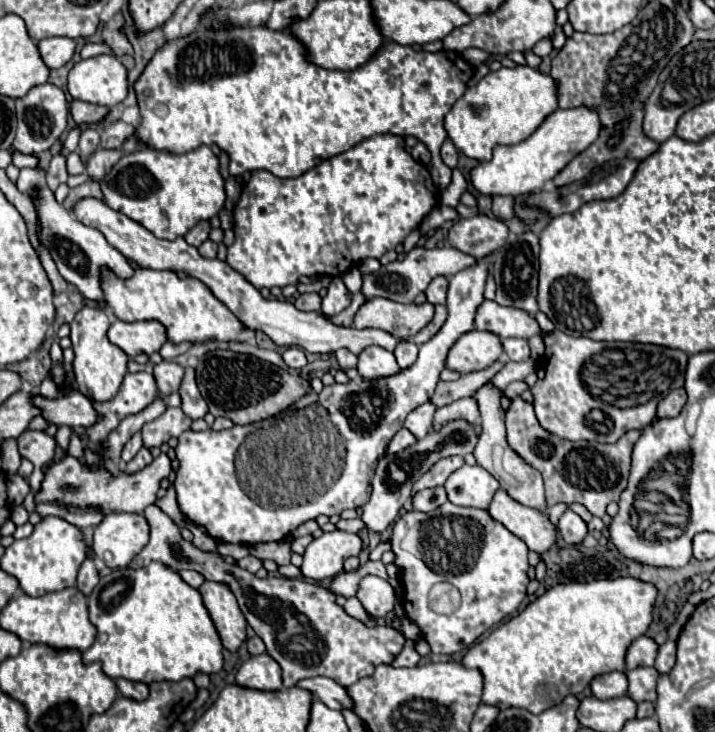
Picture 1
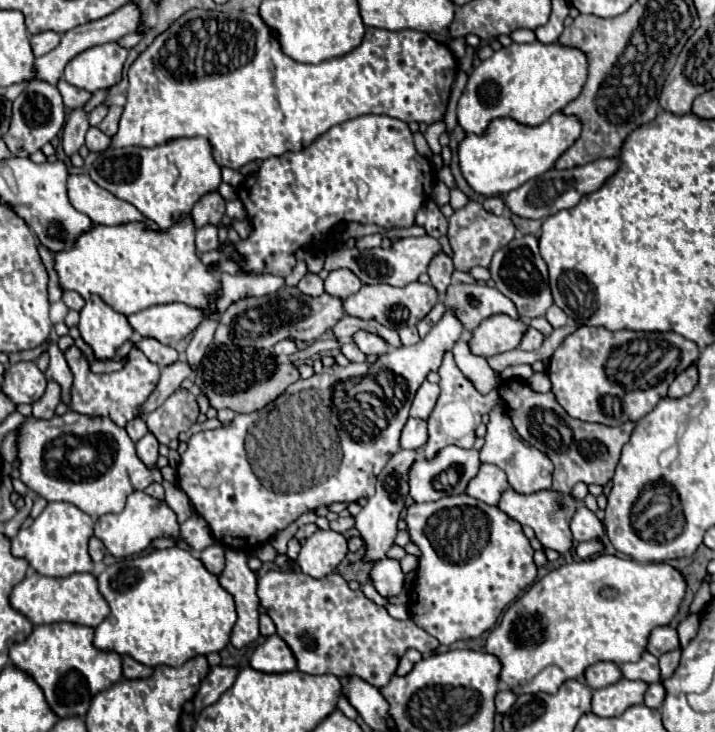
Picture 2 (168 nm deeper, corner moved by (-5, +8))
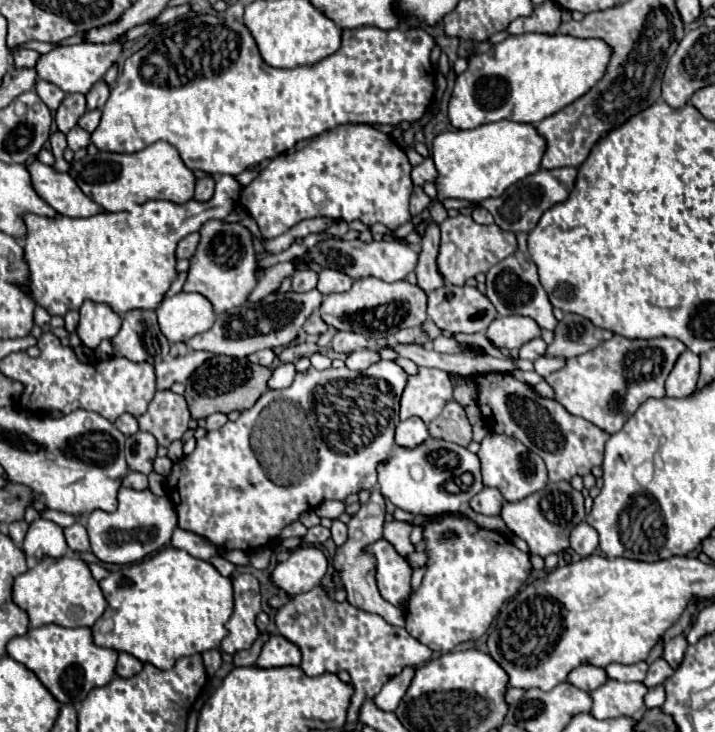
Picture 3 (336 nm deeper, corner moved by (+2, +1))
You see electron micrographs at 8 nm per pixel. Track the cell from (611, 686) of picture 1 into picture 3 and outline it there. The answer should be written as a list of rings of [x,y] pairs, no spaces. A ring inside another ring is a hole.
[[[580,665],[578,669],[574,669],[570,675],[568,675],[568,681],[582,689],[582,691],[594,691],[596,687],[602,687],[606,681],[608,681],[608,675],[604,669],[600,667],[594,667],[594,665]]]

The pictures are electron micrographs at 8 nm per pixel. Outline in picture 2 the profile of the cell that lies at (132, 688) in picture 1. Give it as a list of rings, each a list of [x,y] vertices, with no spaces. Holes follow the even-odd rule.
[[[123,656],[123,676],[125,678],[129,678],[129,680],[147,678],[147,676],[151,676],[151,672],[153,672],[153,668],[149,668],[145,664],[139,664],[131,656]]]

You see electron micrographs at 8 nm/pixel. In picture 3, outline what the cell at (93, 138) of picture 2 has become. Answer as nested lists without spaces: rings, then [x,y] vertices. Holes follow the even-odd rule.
[[[74,127],[74,129],[66,135],[66,139],[68,139],[68,147],[70,147],[72,151],[78,151],[78,149],[84,149],[84,147],[90,145],[90,135],[88,135],[82,127]]]

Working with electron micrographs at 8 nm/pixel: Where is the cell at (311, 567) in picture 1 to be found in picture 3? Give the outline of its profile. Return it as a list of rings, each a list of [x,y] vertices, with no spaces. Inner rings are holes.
[[[298,547],[288,561],[278,563],[272,579],[288,595],[298,595],[320,585],[328,569],[328,559],[318,547]]]

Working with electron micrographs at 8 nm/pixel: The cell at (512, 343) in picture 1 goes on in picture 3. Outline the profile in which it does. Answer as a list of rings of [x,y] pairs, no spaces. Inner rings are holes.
[[[536,337],[536,339],[532,339],[532,341],[528,341],[528,343],[524,343],[524,345],[520,347],[518,357],[520,357],[520,359],[530,359],[530,361],[534,361],[534,359],[538,359],[540,355],[544,355],[544,351],[546,351],[546,343],[544,343],[540,337]]]

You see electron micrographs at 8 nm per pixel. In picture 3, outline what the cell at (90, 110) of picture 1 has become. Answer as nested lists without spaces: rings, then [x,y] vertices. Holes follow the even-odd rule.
[[[38,79],[38,83],[36,83],[36,93],[48,105],[50,111],[56,111],[56,107],[60,107],[60,103],[64,101],[64,95],[66,95],[56,85],[52,85],[48,81],[42,81],[42,79]]]

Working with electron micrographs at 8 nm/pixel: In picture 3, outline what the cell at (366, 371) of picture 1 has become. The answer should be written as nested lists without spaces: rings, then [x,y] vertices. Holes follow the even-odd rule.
[[[338,331],[332,339],[332,349],[340,355],[348,355],[352,351],[368,349],[368,341],[360,333],[348,333],[348,331]]]

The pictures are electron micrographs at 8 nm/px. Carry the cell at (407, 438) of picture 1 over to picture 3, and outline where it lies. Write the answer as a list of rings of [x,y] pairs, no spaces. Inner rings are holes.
[[[410,417],[396,427],[396,445],[398,447],[418,447],[428,439],[428,429],[418,417]]]

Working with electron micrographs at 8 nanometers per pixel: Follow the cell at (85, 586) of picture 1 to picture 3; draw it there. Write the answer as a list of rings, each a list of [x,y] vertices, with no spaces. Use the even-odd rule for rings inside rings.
[[[74,523],[72,527],[66,527],[64,535],[66,535],[66,543],[72,551],[76,551],[76,553],[90,551],[90,541],[88,541],[86,529],[80,523]]]

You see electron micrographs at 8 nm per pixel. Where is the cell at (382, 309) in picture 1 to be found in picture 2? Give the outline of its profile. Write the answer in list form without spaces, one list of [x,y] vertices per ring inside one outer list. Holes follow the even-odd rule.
[[[411,282],[407,286],[391,286],[391,284],[363,284],[359,292],[347,296],[343,300],[343,310],[349,316],[361,318],[361,320],[377,320],[379,324],[399,330],[403,326],[415,326],[419,320],[423,320],[431,308],[439,302],[439,294],[431,284]]]

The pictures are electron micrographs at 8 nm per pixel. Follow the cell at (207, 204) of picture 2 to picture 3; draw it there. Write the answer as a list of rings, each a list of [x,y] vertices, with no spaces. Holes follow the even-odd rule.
[[[212,177],[198,179],[198,185],[196,185],[196,195],[194,195],[194,199],[196,199],[196,201],[202,201],[202,203],[206,203],[208,199],[212,199],[212,195],[214,195],[214,185],[216,185],[216,181],[214,181]]]

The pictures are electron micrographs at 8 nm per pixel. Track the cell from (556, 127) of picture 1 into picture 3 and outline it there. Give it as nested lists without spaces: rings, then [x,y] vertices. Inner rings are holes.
[[[496,121],[468,131],[440,133],[432,145],[432,161],[438,171],[438,199],[454,197],[480,203],[488,197],[500,197],[510,185],[540,169],[546,149],[548,143],[544,143],[534,125],[516,121]]]

